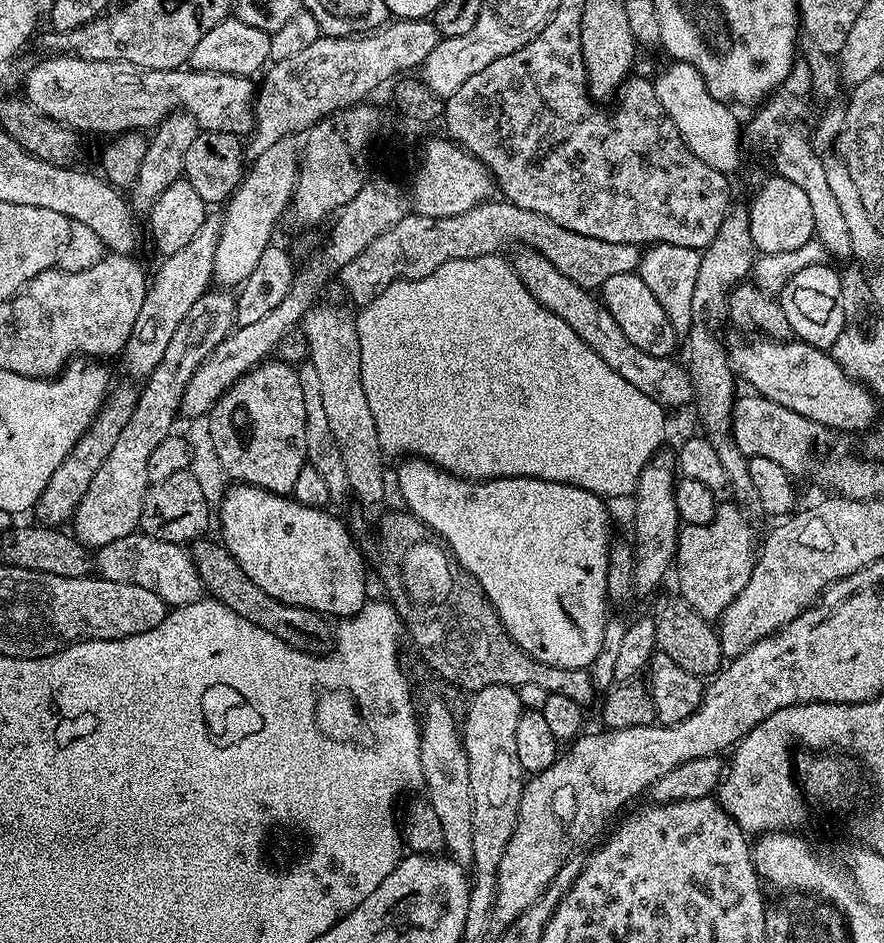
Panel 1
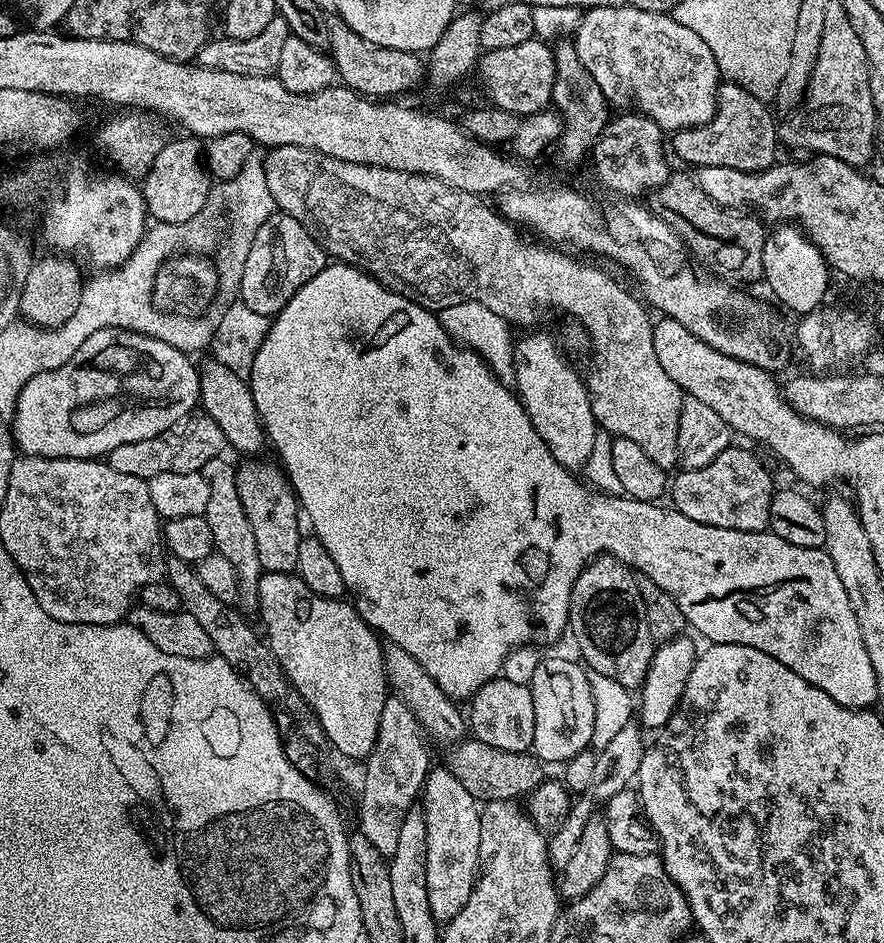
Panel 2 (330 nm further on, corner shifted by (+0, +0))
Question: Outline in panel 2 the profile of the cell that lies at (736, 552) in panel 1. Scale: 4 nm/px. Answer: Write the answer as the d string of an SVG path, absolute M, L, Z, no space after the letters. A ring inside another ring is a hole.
M733 446L722 450L722 454L718 454L718 458L710 462L710 466L686 468L677 473L677 476L673 475L670 480L670 504L677 512L686 514L686 518L694 518L694 522L706 526L722 526L726 530L762 532L768 528L770 502L774 491L772 476L768 473L767 466L750 449Z

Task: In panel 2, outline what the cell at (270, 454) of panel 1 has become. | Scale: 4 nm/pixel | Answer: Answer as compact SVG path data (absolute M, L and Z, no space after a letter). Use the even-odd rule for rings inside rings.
M248 458L244 465L236 468L238 482L238 498L242 498L242 510L246 510L246 518L250 518L250 530L254 530L254 543L258 545L258 562L264 572L295 573L298 562L298 546L302 539L300 520L302 524L302 509L300 501L296 499L296 492L292 488L288 477L284 475L283 467L279 463L263 464L260 458Z

